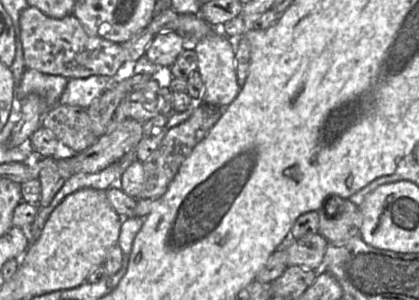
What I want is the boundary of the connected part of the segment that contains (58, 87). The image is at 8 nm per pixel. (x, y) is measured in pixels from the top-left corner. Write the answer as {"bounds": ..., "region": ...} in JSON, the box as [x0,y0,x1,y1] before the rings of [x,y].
{"bounds":[17,68,68,111],"region":[[[26,68],[17,87],[18,100],[29,94],[38,94],[47,105],[47,111],[59,104],[68,78]]]}

